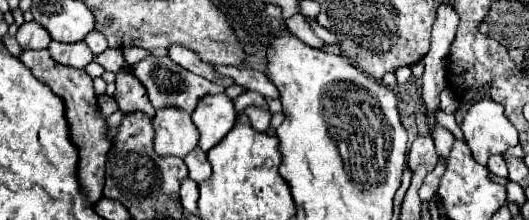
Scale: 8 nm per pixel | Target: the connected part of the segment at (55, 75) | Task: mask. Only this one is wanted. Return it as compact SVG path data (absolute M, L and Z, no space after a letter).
M48 49L40 51L24 51L20 61L34 73L36 79L46 83L56 95L60 95L66 103L66 117L72 127L72 139L76 139L80 147L80 181L88 185L88 197L92 201L102 197L104 187L104 167L106 167L106 155L112 149L112 137L108 137L108 123L106 117L98 111L96 93L92 89L92 77L84 69L72 69L66 65L58 65Z

